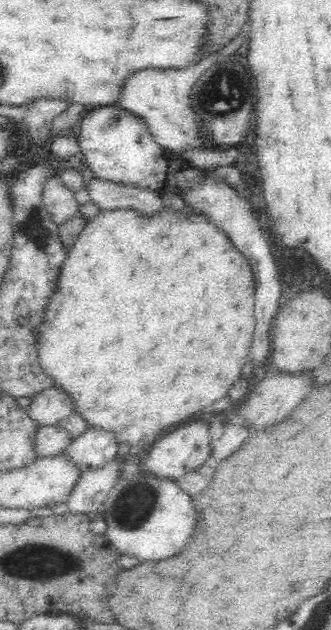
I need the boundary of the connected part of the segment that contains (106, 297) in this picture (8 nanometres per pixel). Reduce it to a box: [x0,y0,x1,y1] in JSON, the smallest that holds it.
[38,204,256,443]

